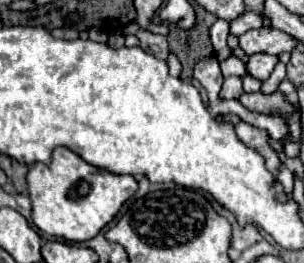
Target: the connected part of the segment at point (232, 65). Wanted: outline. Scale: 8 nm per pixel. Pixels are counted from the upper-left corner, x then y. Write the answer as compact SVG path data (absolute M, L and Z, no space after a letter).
M229 56L227 60L223 60L221 62L221 72L225 74L225 76L231 76L231 74L237 74L237 76L243 76L245 74L245 64L237 58L237 56Z

